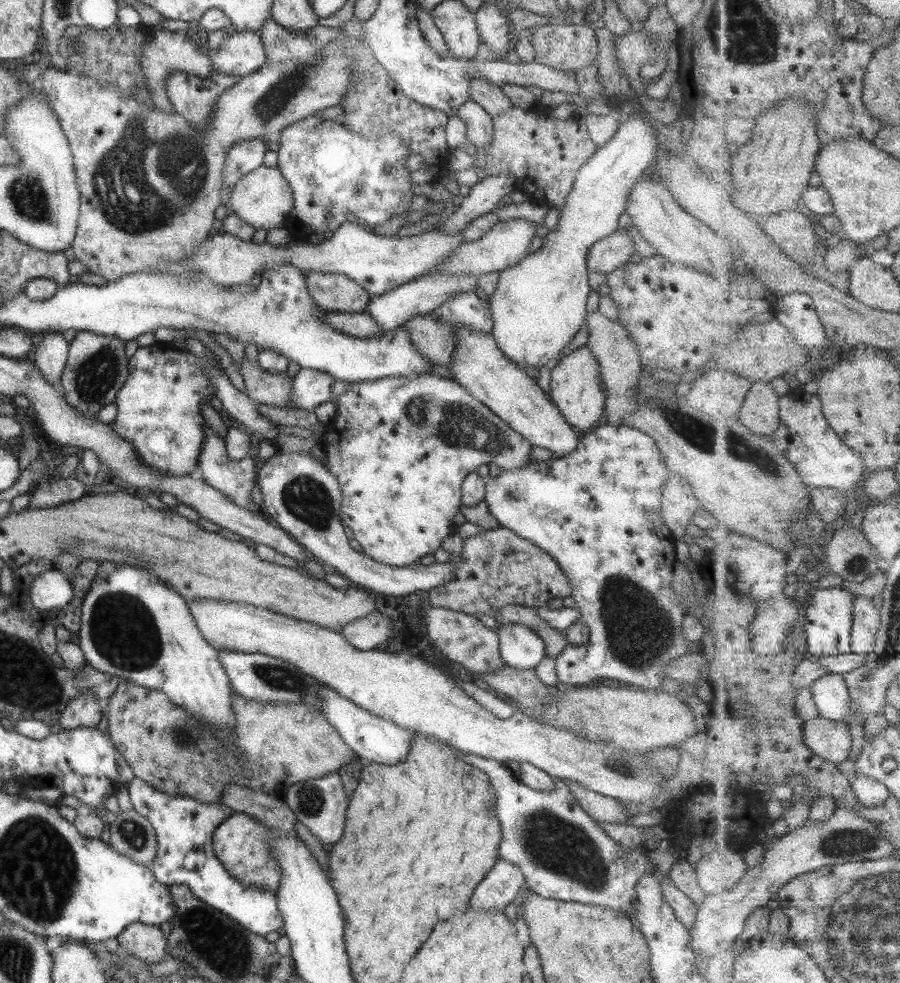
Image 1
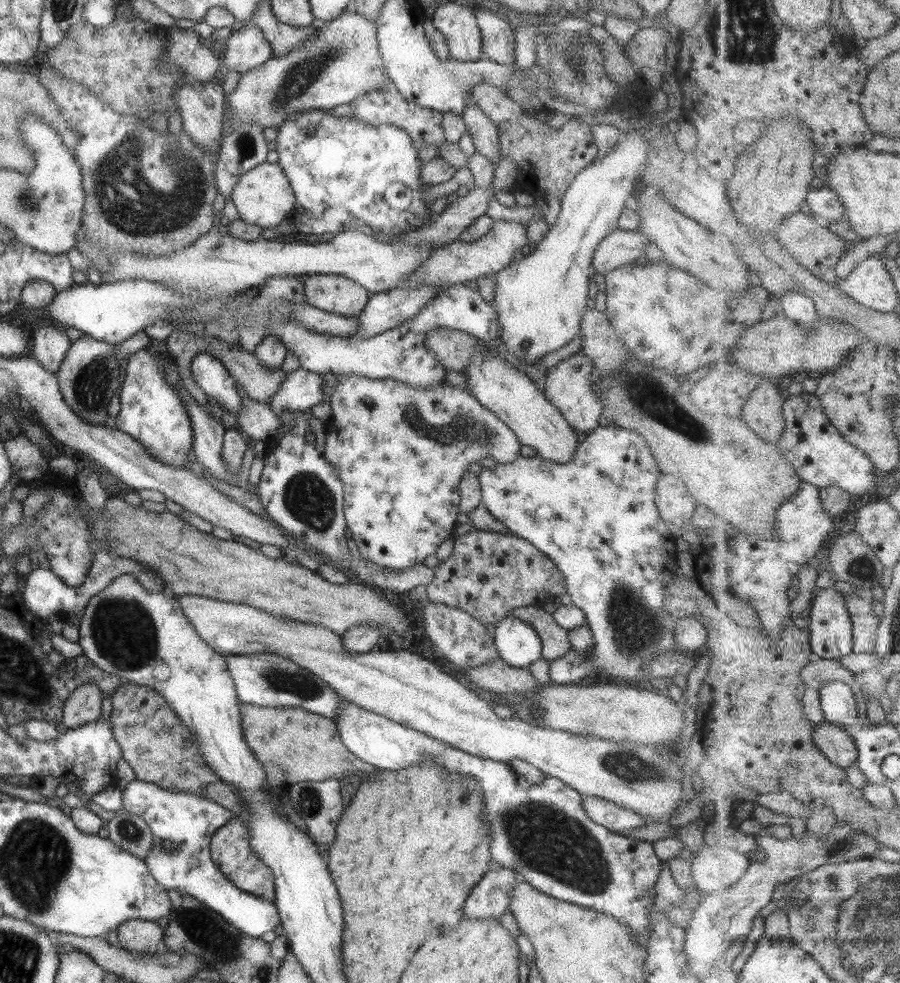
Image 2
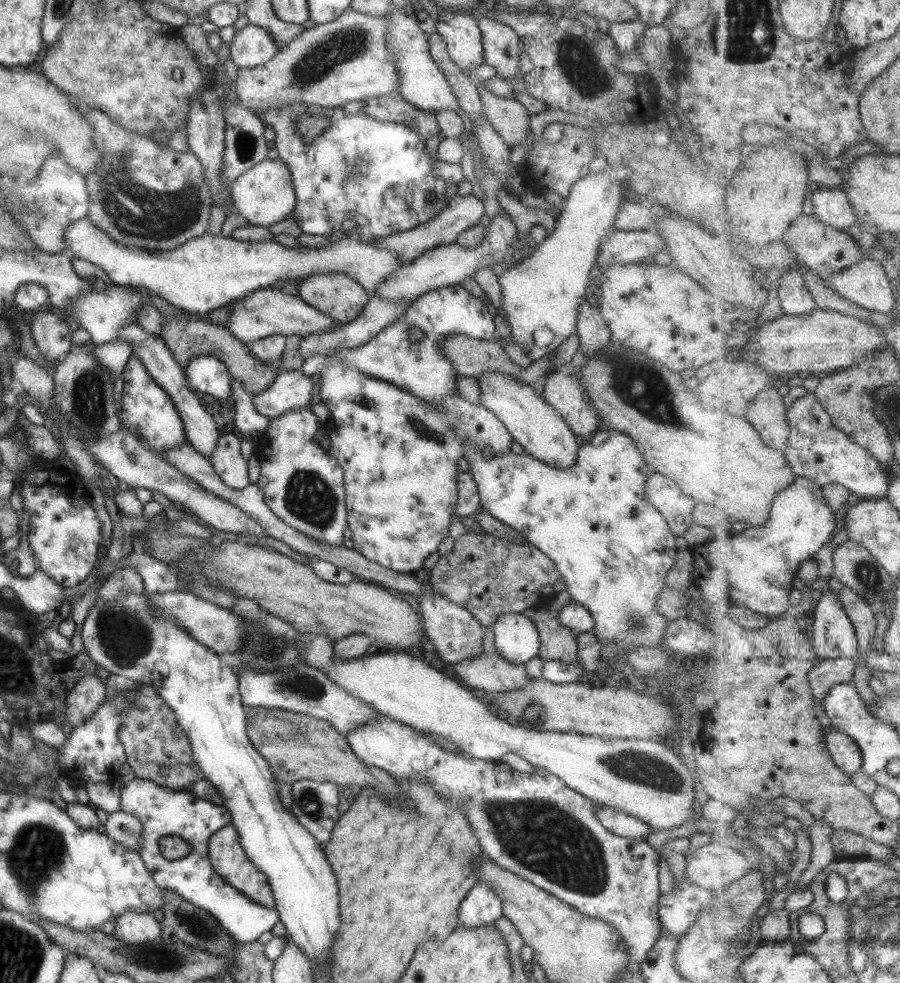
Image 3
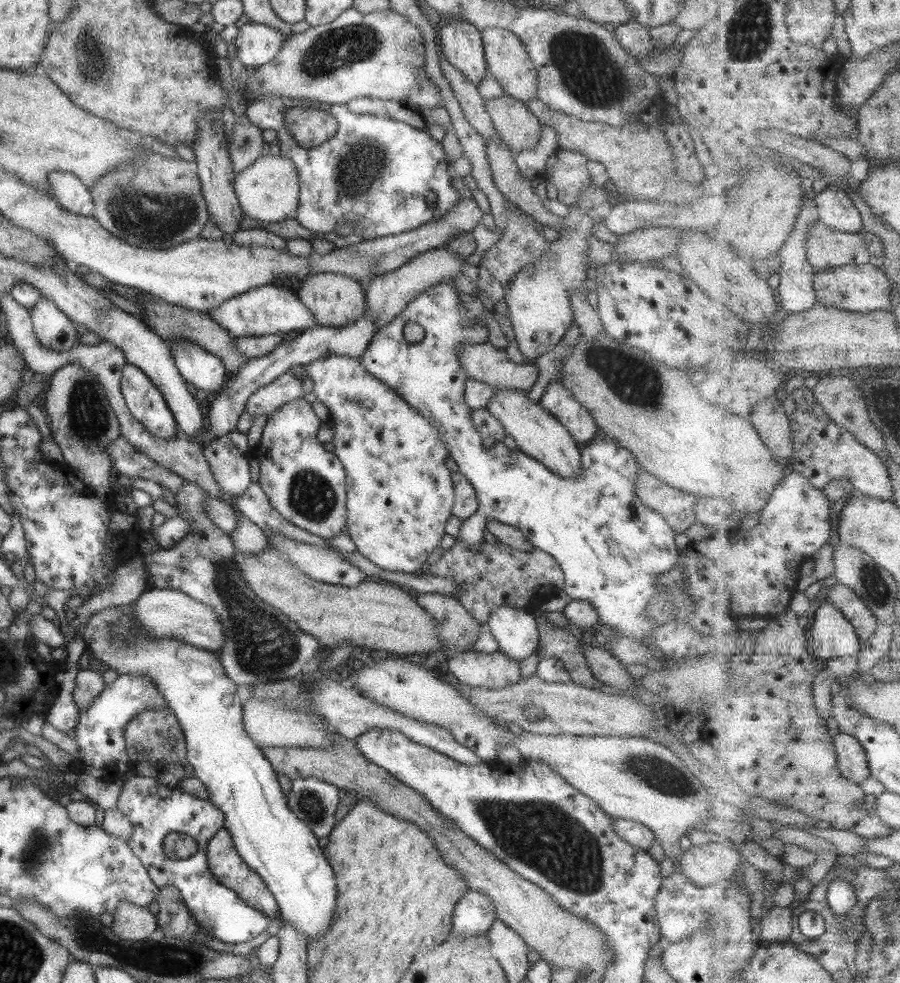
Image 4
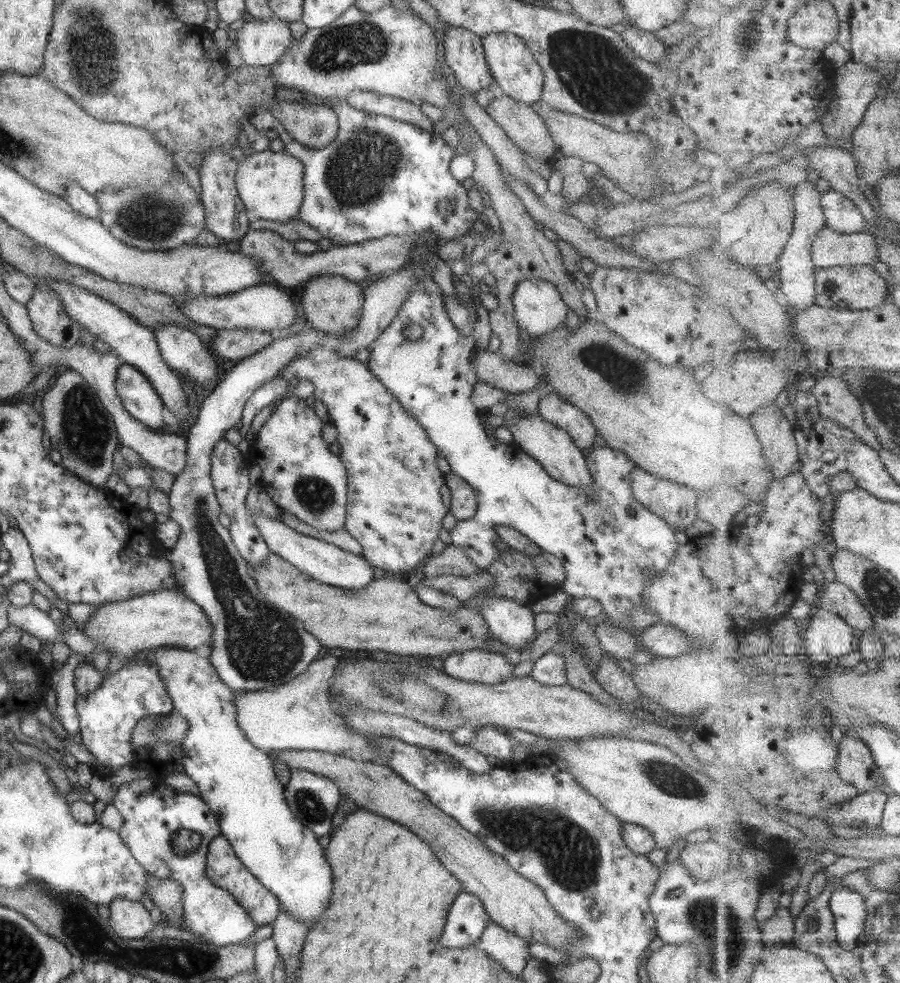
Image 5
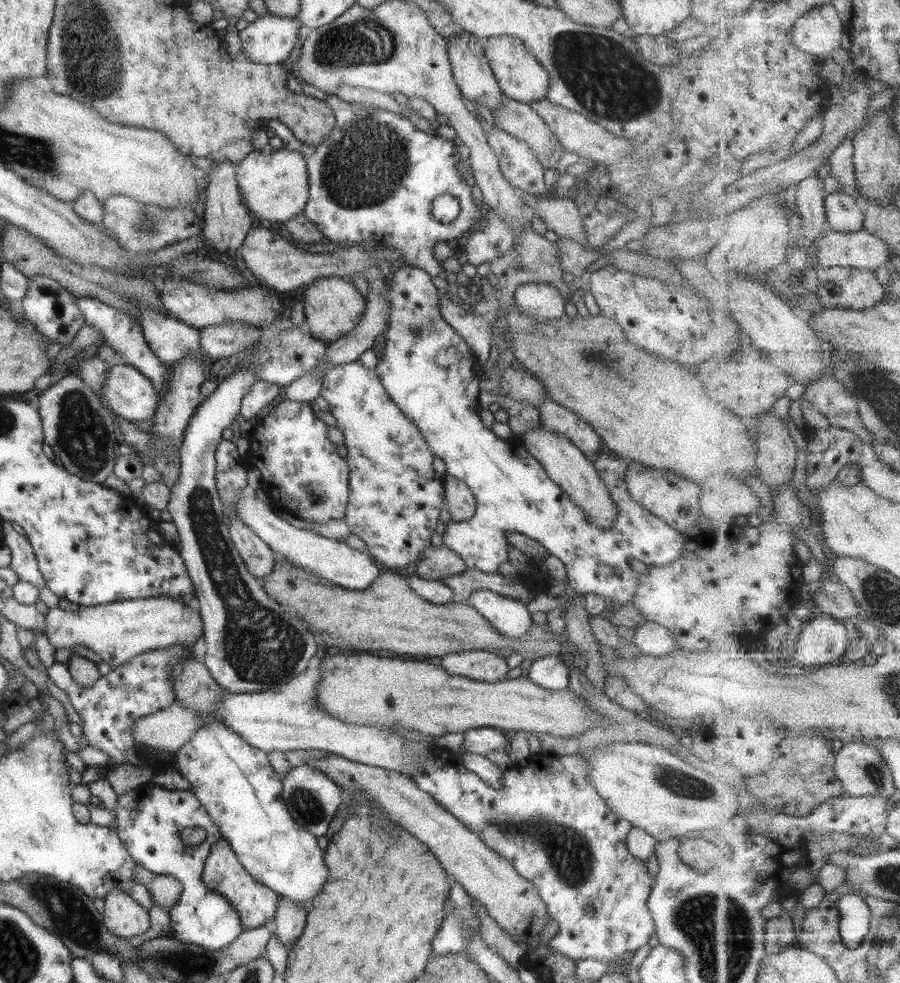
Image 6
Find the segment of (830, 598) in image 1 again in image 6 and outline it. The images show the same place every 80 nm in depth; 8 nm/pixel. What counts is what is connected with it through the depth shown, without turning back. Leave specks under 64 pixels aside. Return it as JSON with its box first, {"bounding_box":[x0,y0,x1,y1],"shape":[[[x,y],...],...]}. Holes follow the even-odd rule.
{"bounding_box":[791,612,849,666],"shape":[[[817,612],[804,623],[803,630],[798,635],[798,642],[791,649],[791,659],[801,666],[823,666],[838,661],[840,656],[848,652],[849,636],[847,628],[839,619],[830,614]]]}

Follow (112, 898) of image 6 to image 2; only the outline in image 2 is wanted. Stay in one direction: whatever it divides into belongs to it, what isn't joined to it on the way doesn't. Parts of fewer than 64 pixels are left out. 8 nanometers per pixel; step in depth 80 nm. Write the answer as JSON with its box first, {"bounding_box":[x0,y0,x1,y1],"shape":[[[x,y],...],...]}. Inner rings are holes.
{"bounding_box":[115,918,164,954],"shape":[[[137,918],[120,924],[115,931],[117,946],[138,954],[154,954],[164,935],[157,922]]]}

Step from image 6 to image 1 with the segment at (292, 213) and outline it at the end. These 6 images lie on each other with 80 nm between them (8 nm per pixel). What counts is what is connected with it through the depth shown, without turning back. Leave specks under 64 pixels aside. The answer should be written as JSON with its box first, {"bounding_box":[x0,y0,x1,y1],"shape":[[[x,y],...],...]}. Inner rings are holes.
{"bounding_box":[227,166,293,230],"shape":[[[258,166],[242,176],[233,186],[227,202],[233,213],[253,229],[270,230],[285,228],[285,216],[291,210],[293,197],[291,189],[281,176],[279,169]]]}

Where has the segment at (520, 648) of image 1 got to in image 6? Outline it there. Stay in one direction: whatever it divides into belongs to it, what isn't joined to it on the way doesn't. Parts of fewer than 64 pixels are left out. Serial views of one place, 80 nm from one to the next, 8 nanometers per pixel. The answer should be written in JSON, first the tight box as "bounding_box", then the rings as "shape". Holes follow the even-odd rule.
{"bounding_box":[463,590,532,638],"shape":[[[478,590],[463,602],[473,607],[501,636],[519,638],[532,627],[530,612],[518,600]]]}

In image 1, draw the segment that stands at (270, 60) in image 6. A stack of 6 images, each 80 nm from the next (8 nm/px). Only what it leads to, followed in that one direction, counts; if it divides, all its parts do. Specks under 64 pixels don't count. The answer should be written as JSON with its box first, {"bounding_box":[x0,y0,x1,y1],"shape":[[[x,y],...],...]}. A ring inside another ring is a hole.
{"bounding_box":[208,30,266,77],"shape":[[[250,30],[225,35],[217,49],[209,50],[208,59],[213,72],[237,77],[255,72],[266,62],[260,35]]]}

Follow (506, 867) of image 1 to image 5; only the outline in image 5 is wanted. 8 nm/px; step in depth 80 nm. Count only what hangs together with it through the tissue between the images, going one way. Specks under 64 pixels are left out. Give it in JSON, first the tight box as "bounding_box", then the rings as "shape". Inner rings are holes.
{"bounding_box":[438,890,490,948],"shape":[[[461,890],[452,902],[438,943],[447,948],[475,944],[490,921],[481,901],[474,894]]]}

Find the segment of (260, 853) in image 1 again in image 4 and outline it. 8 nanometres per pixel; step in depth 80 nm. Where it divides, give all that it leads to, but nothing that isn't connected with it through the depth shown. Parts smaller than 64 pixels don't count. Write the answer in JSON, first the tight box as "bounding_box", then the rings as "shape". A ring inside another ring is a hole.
{"bounding_box":[206,828,278,919],"shape":[[[221,828],[212,836],[206,846],[207,866],[216,881],[239,895],[249,906],[255,907],[261,914],[266,914],[270,919],[277,916],[278,908],[271,894],[258,874],[255,874],[250,866],[237,854],[236,848],[231,844],[231,838],[225,828]]]}

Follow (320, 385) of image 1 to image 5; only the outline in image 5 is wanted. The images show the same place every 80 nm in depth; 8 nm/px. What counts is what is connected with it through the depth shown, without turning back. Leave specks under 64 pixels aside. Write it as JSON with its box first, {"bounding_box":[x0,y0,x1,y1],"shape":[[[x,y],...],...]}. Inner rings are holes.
{"bounding_box":[235,377,289,454],"shape":[[[275,377],[273,380],[262,384],[245,401],[242,417],[240,418],[242,426],[238,430],[241,441],[235,446],[239,453],[245,454],[249,450],[250,445],[248,445],[245,439],[245,433],[251,420],[253,420],[253,416],[255,416],[261,408],[269,406],[273,400],[284,398],[284,394],[287,394],[287,390],[289,390],[289,382],[287,381],[287,378]]]}

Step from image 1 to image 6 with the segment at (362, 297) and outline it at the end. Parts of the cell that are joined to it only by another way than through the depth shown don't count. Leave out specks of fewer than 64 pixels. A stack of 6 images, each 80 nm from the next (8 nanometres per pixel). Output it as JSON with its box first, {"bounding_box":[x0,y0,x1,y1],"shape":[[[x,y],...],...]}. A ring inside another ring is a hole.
{"bounding_box":[302,277,364,344],"shape":[[[338,277],[319,278],[305,289],[302,300],[304,327],[314,339],[325,344],[347,335],[364,313],[364,298],[350,280]]]}

